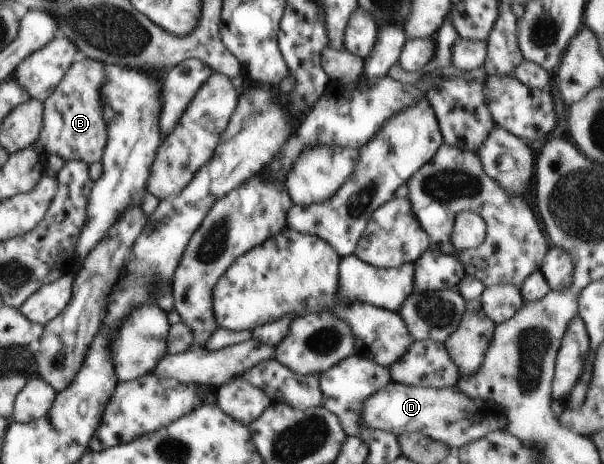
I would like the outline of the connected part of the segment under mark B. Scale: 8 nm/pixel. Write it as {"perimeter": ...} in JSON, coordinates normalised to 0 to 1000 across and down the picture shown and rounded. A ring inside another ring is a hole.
{"perimeter":[[[132,123],[104,159],[86,203],[71,220],[71,278],[53,319],[73,343],[96,332],[106,347],[139,347],[146,358],[169,345],[179,280],[169,250],[166,185],[172,181],[172,138],[161,129]]]}

